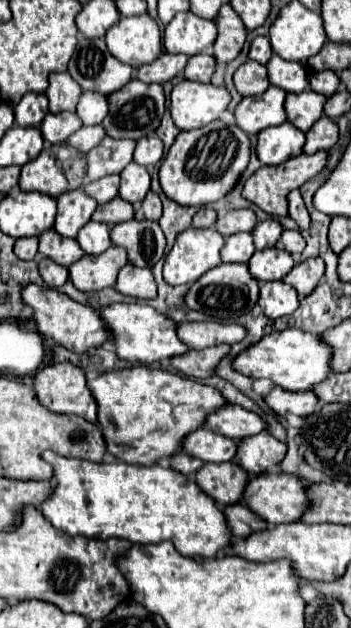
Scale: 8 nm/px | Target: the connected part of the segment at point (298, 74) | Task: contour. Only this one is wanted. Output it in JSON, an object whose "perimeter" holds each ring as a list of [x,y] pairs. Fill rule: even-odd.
{"perimeter":[[[273,56],[267,62],[269,82],[285,92],[303,92],[309,88],[307,70],[299,62],[287,62],[279,56]]]}

